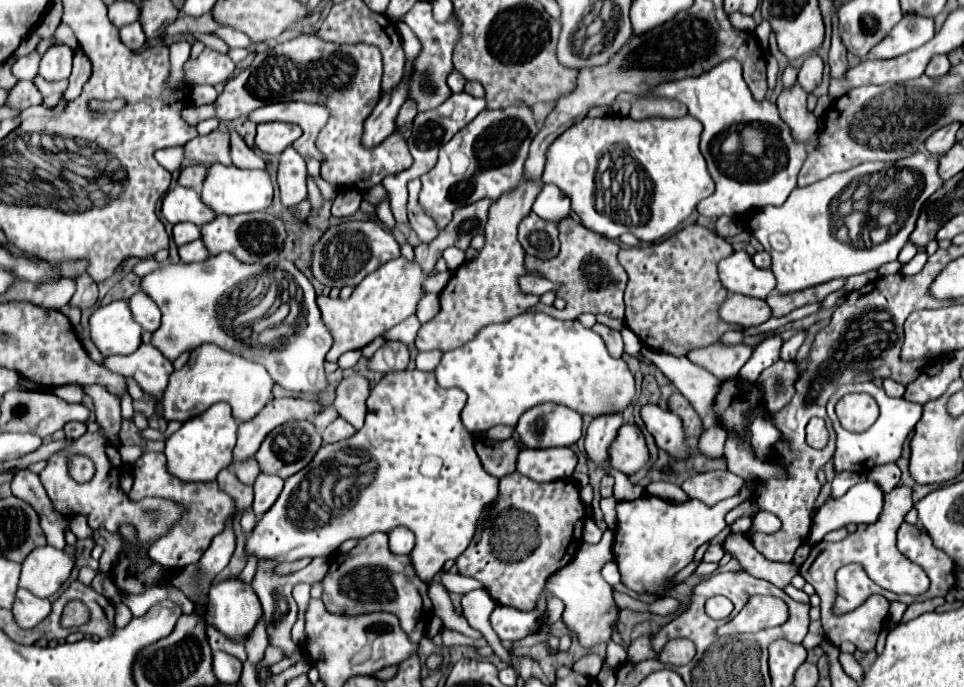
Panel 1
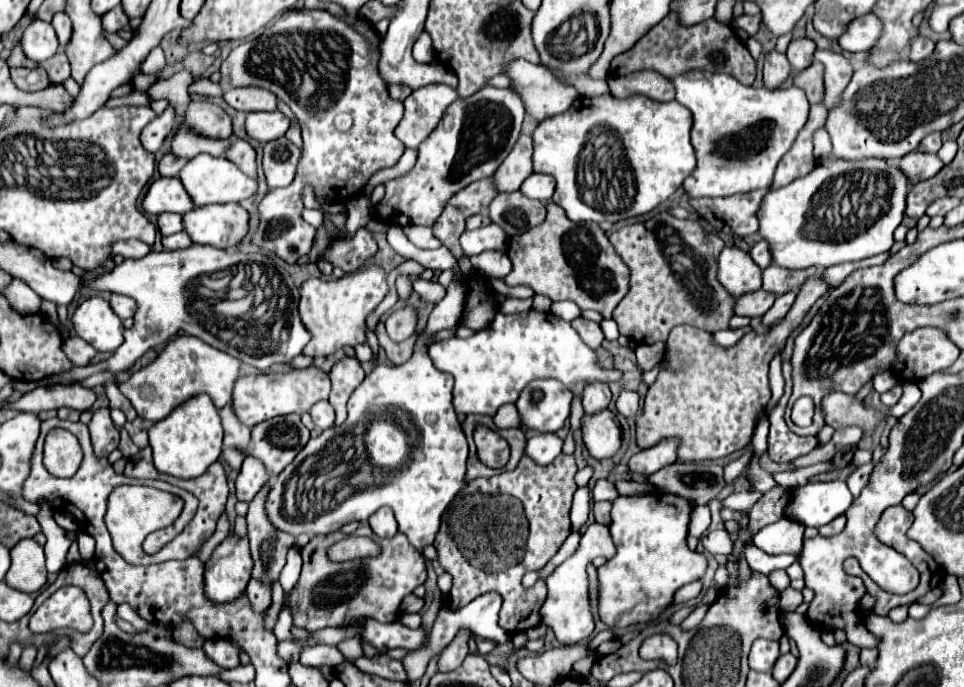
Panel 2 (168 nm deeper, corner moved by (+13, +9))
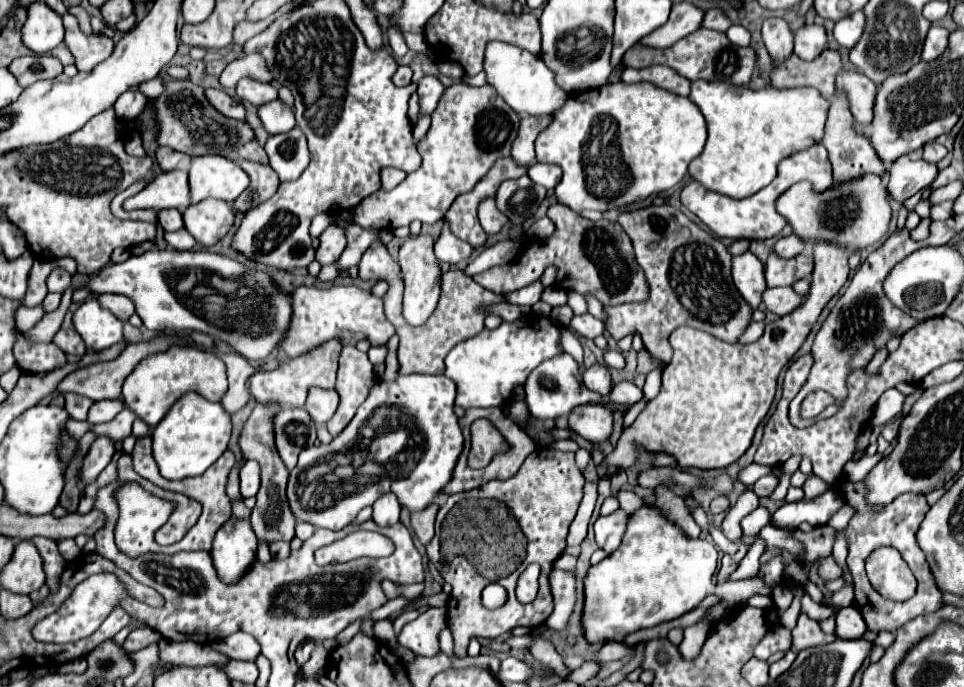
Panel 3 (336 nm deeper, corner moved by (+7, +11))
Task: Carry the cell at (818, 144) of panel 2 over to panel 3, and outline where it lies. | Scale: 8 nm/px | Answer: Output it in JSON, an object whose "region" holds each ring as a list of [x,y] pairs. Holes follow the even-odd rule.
{"region":[[[842,70],[836,76],[836,90],[844,92],[852,116],[866,124],[872,120],[872,106],[876,96],[876,84],[868,80],[862,72],[856,70]]]}

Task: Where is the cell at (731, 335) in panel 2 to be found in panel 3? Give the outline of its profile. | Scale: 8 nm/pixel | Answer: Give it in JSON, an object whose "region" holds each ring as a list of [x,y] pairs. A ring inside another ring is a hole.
{"region":[[[752,322],[752,324],[744,330],[744,334],[738,338],[738,342],[748,344],[748,342],[758,340],[762,334],[764,334],[764,322]]]}

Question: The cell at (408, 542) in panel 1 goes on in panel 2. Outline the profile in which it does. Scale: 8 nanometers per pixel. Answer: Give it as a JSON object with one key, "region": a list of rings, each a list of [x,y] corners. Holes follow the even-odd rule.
{"region":[[[386,506],[380,508],[380,510],[376,510],[376,512],[368,518],[368,524],[370,524],[370,528],[374,530],[374,534],[380,536],[380,538],[390,538],[390,536],[394,536],[394,534],[398,532],[396,518],[394,518],[392,510],[386,508]]]}

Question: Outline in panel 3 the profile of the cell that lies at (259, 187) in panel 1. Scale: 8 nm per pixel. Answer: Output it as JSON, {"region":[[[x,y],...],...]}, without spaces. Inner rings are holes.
{"region":[[[198,156],[192,158],[190,170],[190,198],[200,202],[206,198],[218,198],[234,202],[250,184],[248,174],[224,156]]]}

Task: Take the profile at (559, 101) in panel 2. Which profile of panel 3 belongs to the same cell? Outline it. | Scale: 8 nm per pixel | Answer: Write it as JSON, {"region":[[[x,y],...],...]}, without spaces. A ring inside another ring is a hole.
{"region":[[[490,42],[486,46],[484,72],[488,74],[488,84],[492,84],[504,102],[522,116],[550,116],[558,112],[568,100],[568,94],[556,84],[554,72],[546,68],[540,56],[532,56],[528,50],[518,46],[506,42]]]}

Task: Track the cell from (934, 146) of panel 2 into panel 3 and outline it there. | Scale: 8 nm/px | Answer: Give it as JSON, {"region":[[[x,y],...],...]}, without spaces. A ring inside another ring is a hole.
{"region":[[[928,142],[926,146],[924,146],[924,160],[928,160],[928,162],[940,162],[944,156],[948,154],[948,150],[946,150],[946,146],[942,146],[942,144],[938,144],[938,142]]]}

